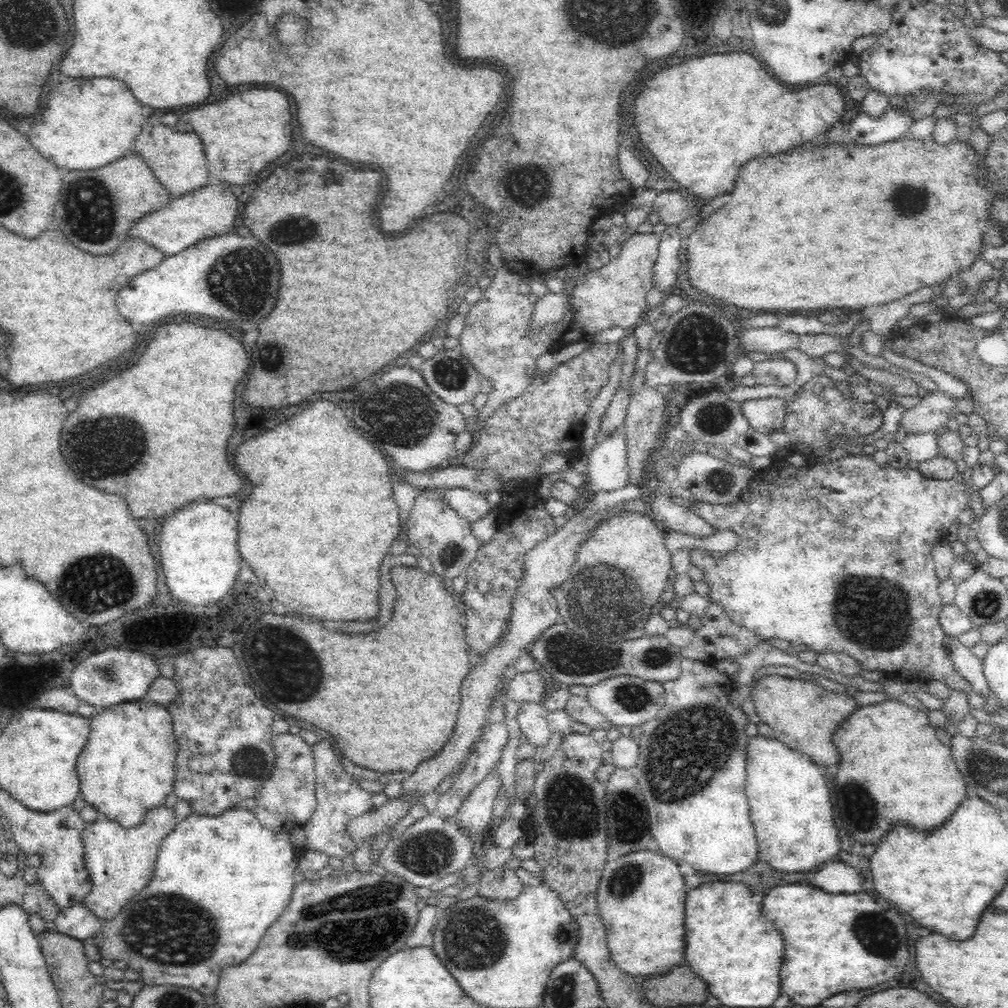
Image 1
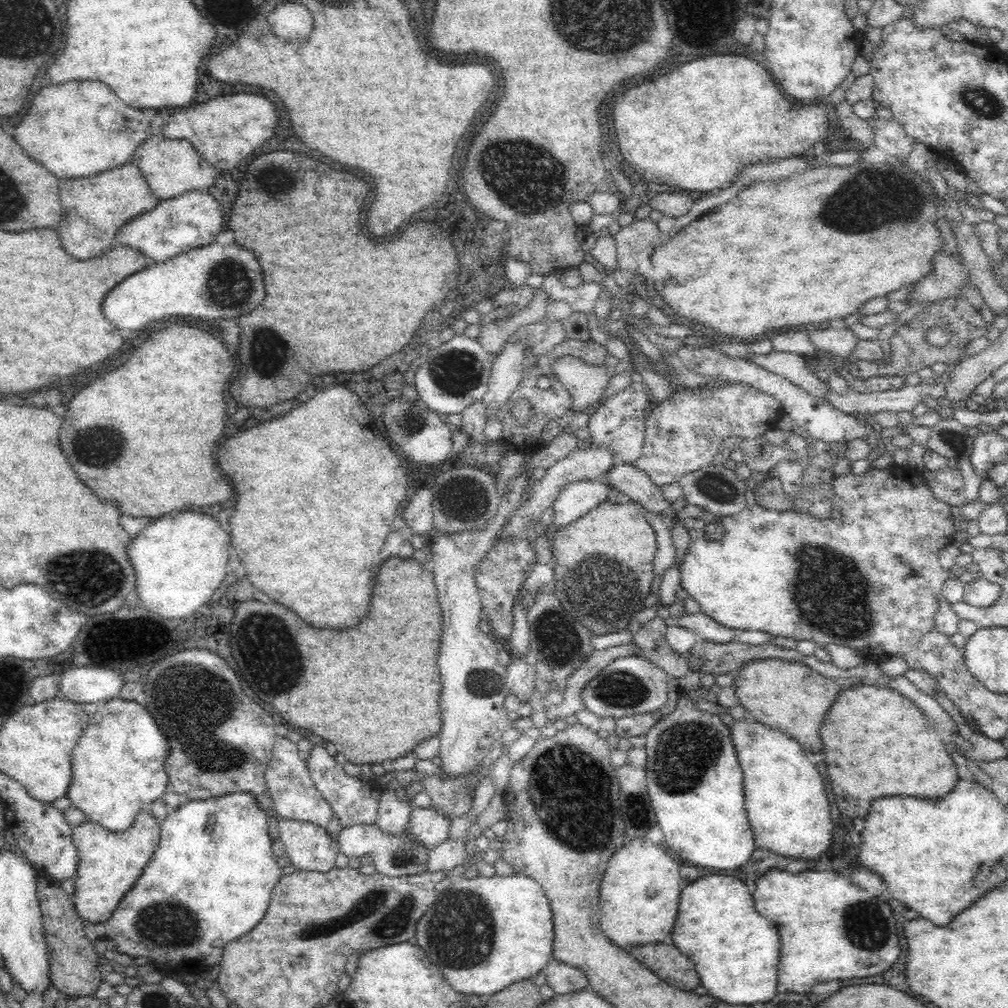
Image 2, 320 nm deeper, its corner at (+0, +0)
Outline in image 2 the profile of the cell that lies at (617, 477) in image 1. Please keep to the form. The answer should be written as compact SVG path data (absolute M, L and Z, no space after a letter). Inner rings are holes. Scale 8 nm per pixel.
M600 478L567 484L558 492L551 505L553 522L549 532L574 522L588 510L598 506L599 502L604 502L611 493L616 491Z

